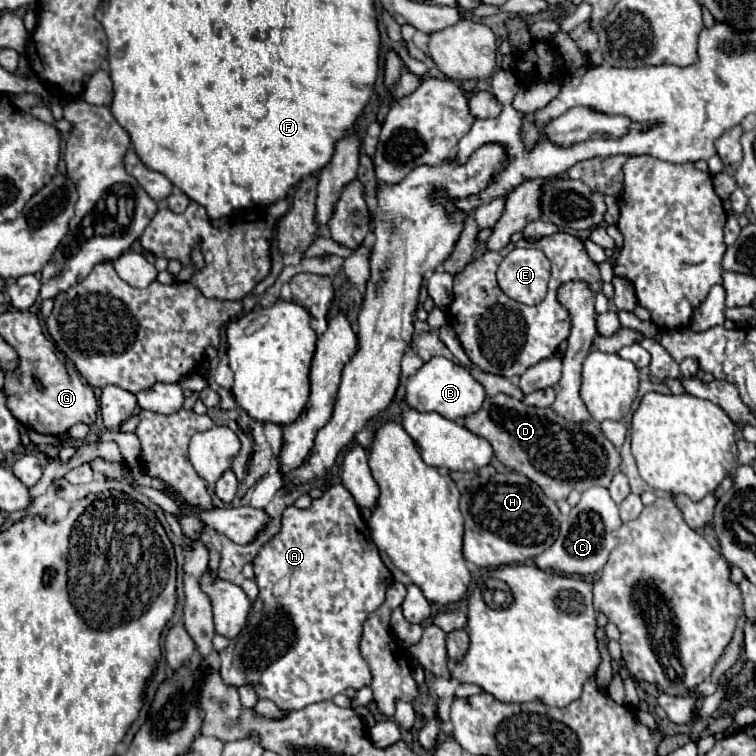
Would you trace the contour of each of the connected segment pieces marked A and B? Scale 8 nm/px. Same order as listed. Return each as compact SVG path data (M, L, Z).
M333 484L329 486L321 498L313 498L311 506L305 510L299 510L295 506L287 506L281 518L281 528L279 532L259 550L259 554L253 560L253 570L255 570L255 582L259 586L259 598L253 602L251 612L247 616L247 622L241 630L241 634L237 638L231 640L231 644L219 652L221 658L221 676L227 684L233 686L243 686L243 684L253 684L257 688L259 698L267 698L273 700L279 708L283 710L299 710L305 708L309 704L315 702L323 702L323 700L331 700L335 694L345 692L349 686L359 690L363 686L371 684L371 670L367 666L367 662L363 660L361 652L359 652L359 644L361 644L361 634L363 634L363 624L367 620L367 616L371 612L375 612L383 602L385 602L385 592L387 588L393 584L393 576L389 572L389 568L383 564L381 556L379 556L379 548L371 542L369 534L367 534L367 524L361 516L359 506L355 504L351 492L343 486L343 484Z
M431 358L425 362L407 382L407 404L417 412L437 412L449 420L461 420L479 410L483 400L487 398L485 388L469 374L469 370L461 364L453 364L447 358Z

